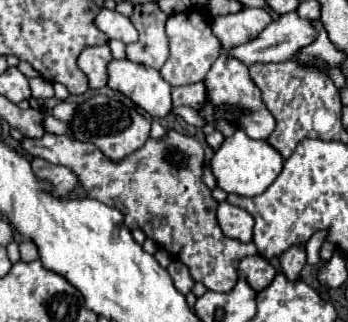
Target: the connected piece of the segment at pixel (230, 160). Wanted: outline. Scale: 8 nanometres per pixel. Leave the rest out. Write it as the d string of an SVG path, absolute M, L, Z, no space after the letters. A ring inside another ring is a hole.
M237 129L235 135L227 137L211 161L211 169L213 175L217 177L217 185L225 193L237 193L243 197L261 195L277 179L283 165L285 165L283 155L273 145L269 145L269 141L251 139L243 129Z

